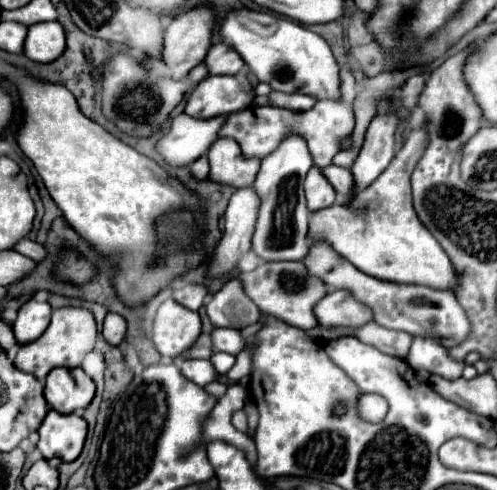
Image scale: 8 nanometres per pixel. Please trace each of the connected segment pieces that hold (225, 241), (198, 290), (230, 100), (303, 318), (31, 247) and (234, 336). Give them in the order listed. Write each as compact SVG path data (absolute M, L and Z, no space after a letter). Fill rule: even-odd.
M240 187L230 197L222 239L210 257L210 275L224 275L236 269L240 257L252 247L252 235L258 219L258 193L250 187Z
M188 283L188 285L182 285L178 289L174 289L172 297L174 301L178 301L180 305L192 309L192 311L198 311L204 303L204 297L208 295L208 287L206 285L200 285L200 283Z
M210 75L198 83L186 103L186 113L196 119L210 119L251 106L253 97L240 88L234 77Z
M302 261L262 263L250 273L240 273L240 281L244 285L246 295L258 305L264 315L272 315L302 331L318 327L318 319L314 319L314 303L318 303L322 295L328 295L328 287L320 279L314 279L306 271L306 265Z
M22 239L22 241L14 247L14 251L22 253L22 255L26 255L26 257L30 257L30 259L34 259L36 263L40 263L40 261L44 261L44 259L48 257L48 251L46 251L42 245L38 245L38 243L30 241L30 239Z
M214 329L214 349L238 355L246 345L240 329Z

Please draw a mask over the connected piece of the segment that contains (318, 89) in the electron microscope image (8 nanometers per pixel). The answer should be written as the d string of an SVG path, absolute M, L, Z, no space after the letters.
M240 9L232 11L220 23L220 35L232 43L232 47L242 55L250 71L258 81L268 83L280 93L306 93L318 101L340 99L340 75L338 63L328 47L328 43L300 27L290 19L276 19L270 13Z

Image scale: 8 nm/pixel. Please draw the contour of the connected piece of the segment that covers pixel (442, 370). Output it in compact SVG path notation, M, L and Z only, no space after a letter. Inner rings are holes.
M414 337L412 355L408 355L406 361L414 371L424 369L444 379L458 379L462 377L462 369L464 369L464 363L450 359L446 349L438 341L428 337Z

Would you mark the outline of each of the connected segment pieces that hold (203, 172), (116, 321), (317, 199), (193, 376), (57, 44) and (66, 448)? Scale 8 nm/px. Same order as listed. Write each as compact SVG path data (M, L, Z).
M202 155L200 159L196 159L196 161L190 165L190 171L192 171L196 177L200 177L200 179L204 179L204 177L208 175L208 169L210 169L210 165L208 165L206 155Z
M106 313L104 319L104 327L102 327L102 335L110 345L120 345L122 337L126 333L126 319L118 313Z
M314 165L308 175L306 175L306 183L304 183L304 191L306 191L306 201L308 201L308 209L310 211L318 211L324 207L330 207L336 199L336 191L330 185L330 181L324 179L322 169L318 165Z
M184 359L180 363L180 369L182 369L182 375L188 377L190 381L194 381L196 385L208 385L208 383L214 383L218 381L218 373L216 369L212 367L210 361L200 361L200 359Z
M58 21L36 23L28 27L28 35L24 41L24 55L36 63L50 63L62 55L66 49L64 29Z
M48 411L42 421L38 449L44 459L58 457L64 463L78 459L86 441L86 421L74 413L62 415L58 411Z

